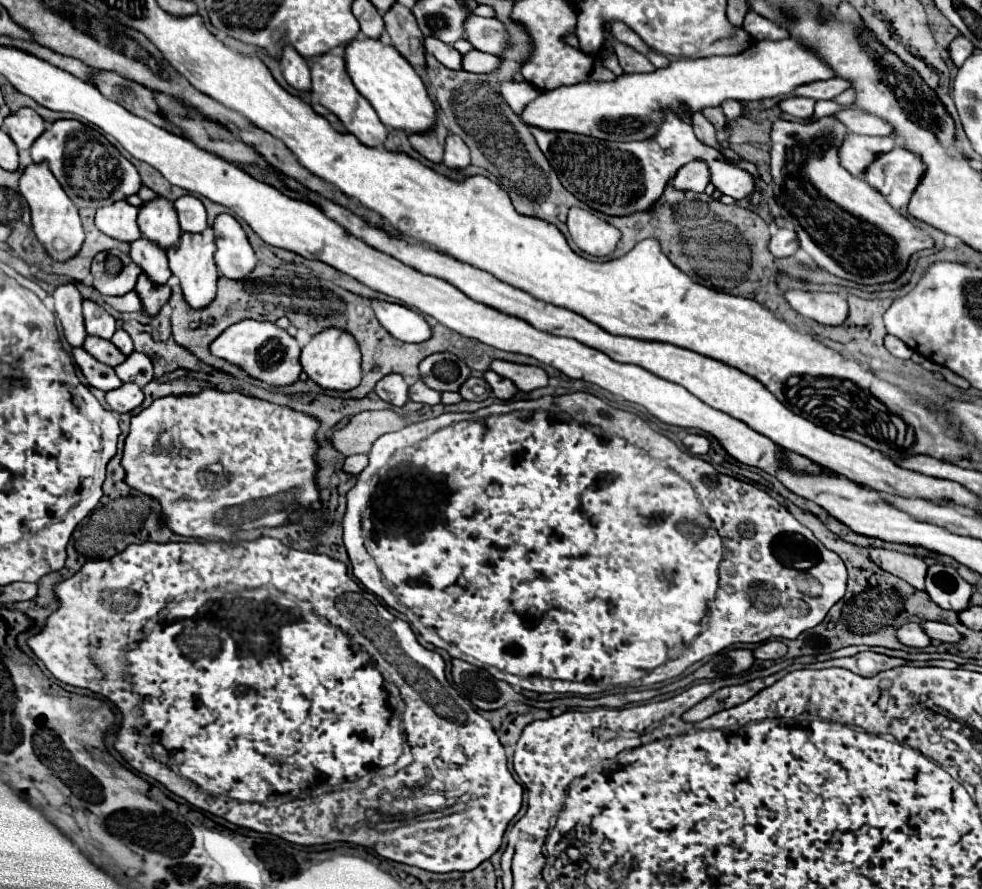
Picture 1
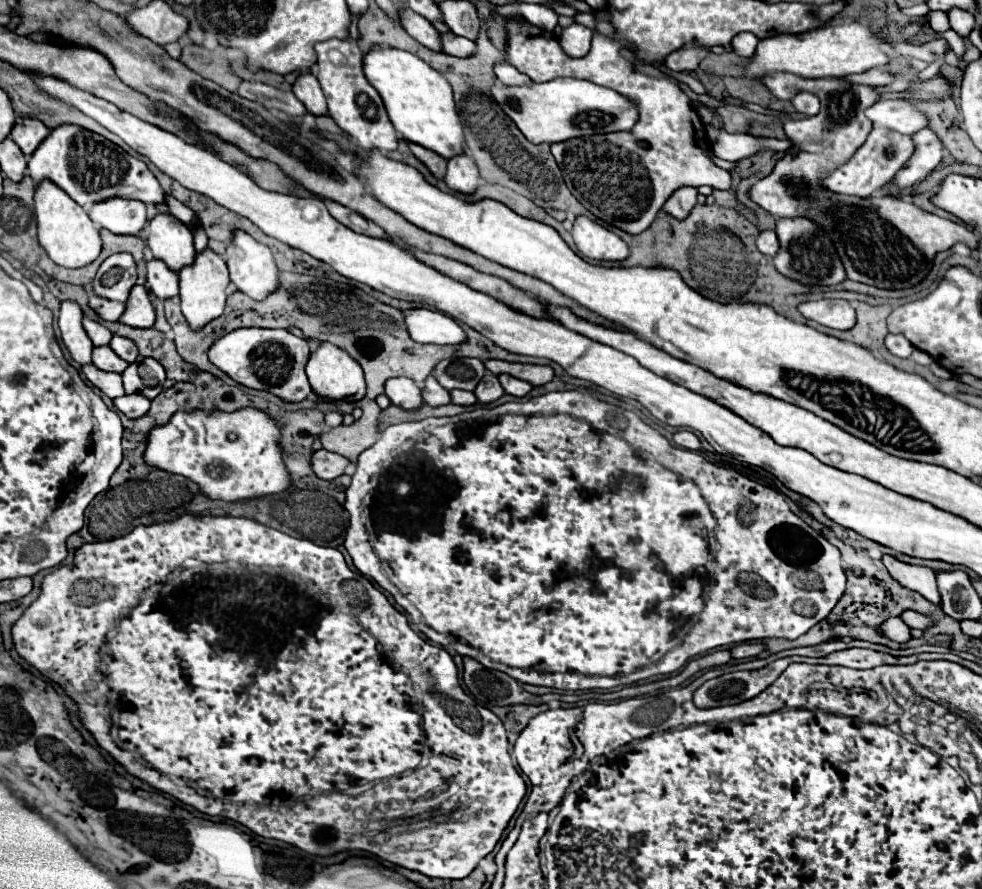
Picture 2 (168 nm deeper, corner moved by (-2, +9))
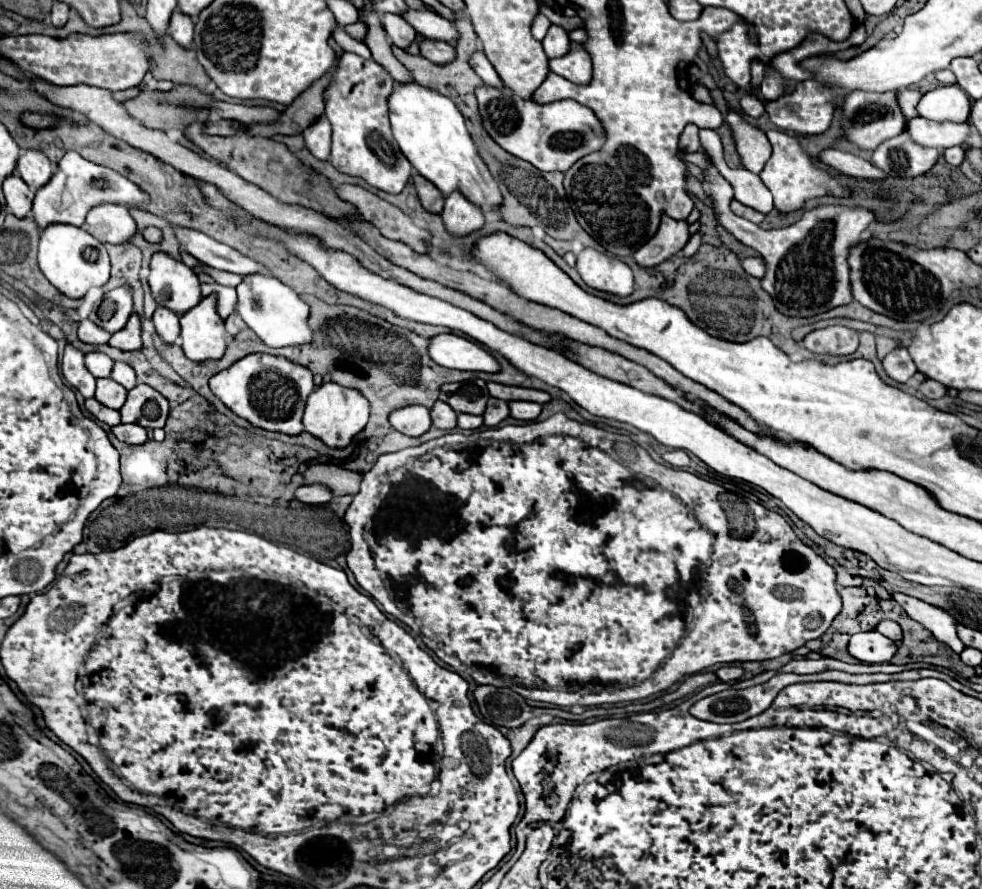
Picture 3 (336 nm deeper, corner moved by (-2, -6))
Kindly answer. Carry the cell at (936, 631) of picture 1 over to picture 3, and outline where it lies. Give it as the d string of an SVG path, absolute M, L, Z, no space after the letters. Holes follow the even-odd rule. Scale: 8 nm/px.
M880 621L874 629L876 629L878 633L882 633L884 637L892 639L894 643L900 643L900 639L902 639L902 629L900 629L898 623L894 623L894 621Z

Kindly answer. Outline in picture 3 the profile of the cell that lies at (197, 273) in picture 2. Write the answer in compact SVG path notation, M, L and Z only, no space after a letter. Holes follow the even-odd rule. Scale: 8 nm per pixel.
M202 299L194 311L182 315L180 329L180 347L190 361L222 359L226 351L226 329L214 311L214 299Z

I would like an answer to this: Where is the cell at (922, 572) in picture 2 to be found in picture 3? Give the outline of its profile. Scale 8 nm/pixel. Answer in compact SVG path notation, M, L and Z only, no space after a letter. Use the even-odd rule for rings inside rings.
M896 593L892 597L908 613L908 617L914 619L916 623L920 623L924 629L928 629L938 643L948 645L958 655L964 651L964 643L960 641L960 637L956 633L956 621L944 609L938 611L938 607L930 607L928 603L922 603L918 599L902 595L902 593Z

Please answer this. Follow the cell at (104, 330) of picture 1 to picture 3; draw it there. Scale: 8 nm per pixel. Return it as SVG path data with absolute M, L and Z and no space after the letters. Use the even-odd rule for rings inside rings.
M88 353L88 355L86 355L86 369L88 369L96 379L110 377L112 367L114 367L114 361L110 361L108 355L102 355L102 353Z

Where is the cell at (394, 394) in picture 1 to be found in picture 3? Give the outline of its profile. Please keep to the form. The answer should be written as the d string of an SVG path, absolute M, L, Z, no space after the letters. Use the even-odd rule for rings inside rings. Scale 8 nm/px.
M410 405L410 407L402 407L398 411L394 411L390 415L390 425L408 435L408 437L420 437L424 435L432 421L430 421L430 411L426 407L420 407L420 405Z

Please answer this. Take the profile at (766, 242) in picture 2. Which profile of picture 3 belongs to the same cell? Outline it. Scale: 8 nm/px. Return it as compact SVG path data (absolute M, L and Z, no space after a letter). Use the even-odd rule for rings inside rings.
M760 257L742 259L742 269L744 269L748 275L758 277L758 279L762 279L762 277L764 277L764 271L766 271L766 267L764 267L764 263L762 263Z

